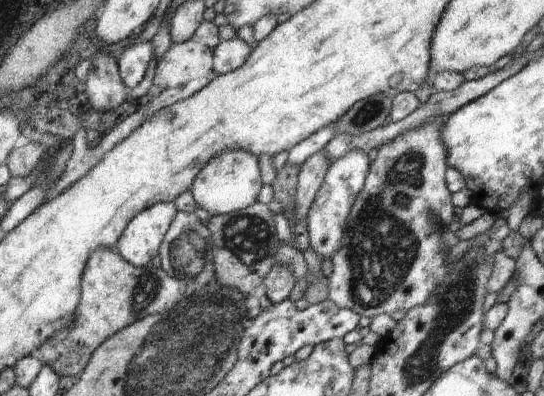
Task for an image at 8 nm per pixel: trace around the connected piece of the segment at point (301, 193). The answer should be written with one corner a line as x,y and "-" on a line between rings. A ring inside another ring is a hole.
324,150
310,156
302,164
298,176
298,186
296,186
296,198
294,198
294,202
296,202
295,223
304,220
308,215
329,166
330,162
328,162
328,156

